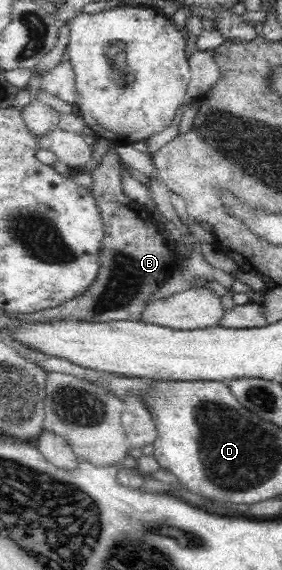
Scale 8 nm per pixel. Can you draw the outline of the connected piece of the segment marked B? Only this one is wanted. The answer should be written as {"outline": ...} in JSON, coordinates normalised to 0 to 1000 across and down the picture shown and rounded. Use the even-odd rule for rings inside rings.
{"outline":[[[390,258],[387,265],[330,296],[323,309],[330,311],[326,326],[316,335],[337,346],[333,353],[362,381],[362,421],[348,435],[348,481],[316,498],[287,518],[230,526],[230,532],[206,533],[202,539],[156,542],[117,547],[110,553],[71,553],[89,561],[316,561],[344,567],[394,565],[404,561],[457,565],[500,565],[500,551],[514,537],[535,532],[528,521],[553,511],[571,507],[585,491],[606,482],[624,465],[624,447],[585,428],[564,405],[557,389],[535,374],[486,354],[457,349],[436,337],[429,326],[433,296],[422,295],[426,275],[415,272],[411,260]]]}

